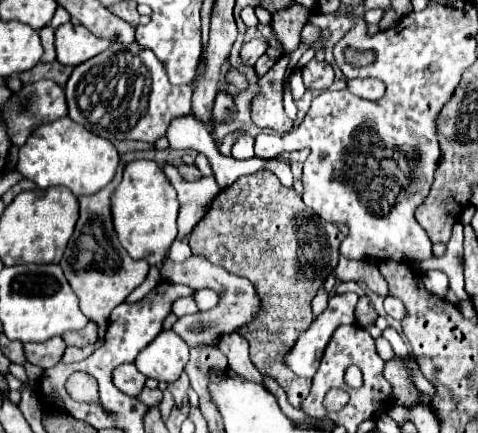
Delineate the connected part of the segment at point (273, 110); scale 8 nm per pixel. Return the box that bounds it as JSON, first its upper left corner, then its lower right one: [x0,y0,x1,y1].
[251,55,293,133]

